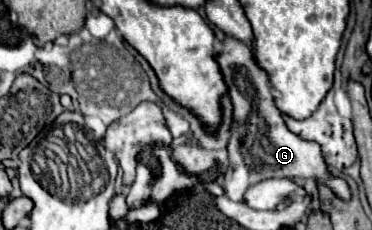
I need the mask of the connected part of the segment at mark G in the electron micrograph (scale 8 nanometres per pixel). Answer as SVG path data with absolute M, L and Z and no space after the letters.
M226 36L222 40L222 50L216 54L220 72L224 74L224 82L228 86L228 96L232 100L232 130L228 140L228 158L230 158L230 174L226 174L224 196L234 202L242 202L248 186L266 180L266 178L316 178L324 180L340 198L348 198L348 184L342 178L332 178L326 172L326 162L320 154L320 146L316 142L308 142L292 134L280 110L274 106L274 94L264 70L260 70L254 62L252 50L248 44Z

